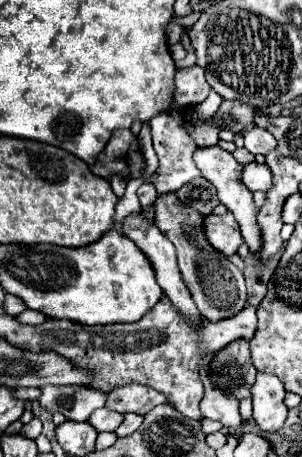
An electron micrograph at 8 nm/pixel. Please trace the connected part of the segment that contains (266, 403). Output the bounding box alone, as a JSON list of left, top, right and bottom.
[253,372,285,432]

